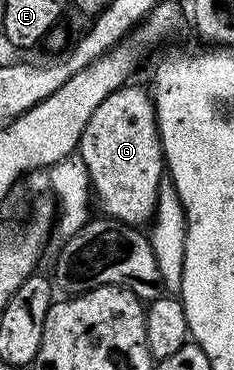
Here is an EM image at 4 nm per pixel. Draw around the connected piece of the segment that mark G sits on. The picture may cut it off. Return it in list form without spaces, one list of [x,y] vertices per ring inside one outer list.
[[[127,85],[116,89],[100,105],[96,113],[88,117],[77,152],[82,155],[87,166],[87,180],[92,188],[93,198],[103,216],[116,219],[120,223],[131,225],[149,224],[154,218],[158,203],[158,192],[164,182],[164,156],[162,138],[158,135],[158,114],[154,111],[154,101],[149,90]]]

